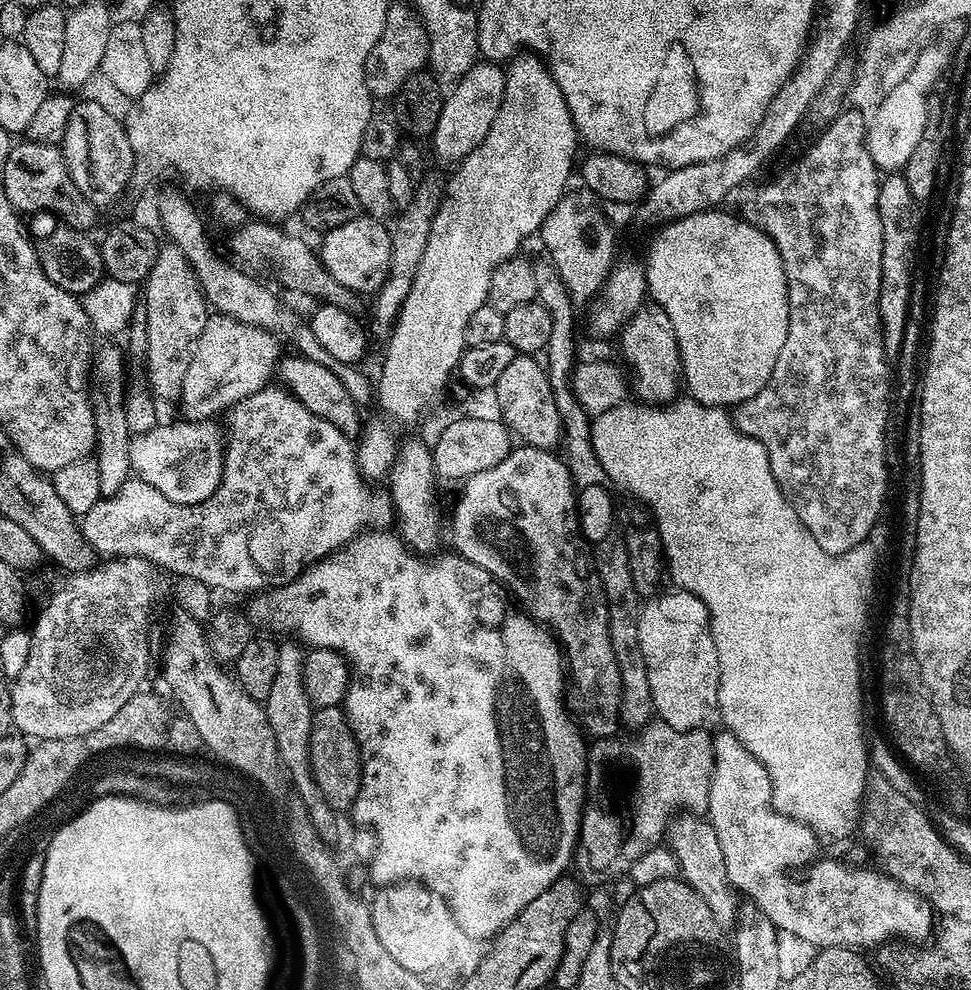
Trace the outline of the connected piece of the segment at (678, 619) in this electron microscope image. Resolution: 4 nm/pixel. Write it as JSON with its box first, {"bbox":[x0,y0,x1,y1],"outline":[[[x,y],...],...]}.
{"bbox":[638,590,720,732],"outline":[[[683,590],[671,591],[641,607],[638,643],[646,662],[655,715],[676,732],[695,732],[717,715],[720,706],[718,646],[714,646],[712,623],[702,601]]]}

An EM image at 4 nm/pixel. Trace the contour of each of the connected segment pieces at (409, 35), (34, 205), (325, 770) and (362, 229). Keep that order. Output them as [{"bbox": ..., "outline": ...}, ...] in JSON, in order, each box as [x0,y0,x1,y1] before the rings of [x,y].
[{"bbox":[364,3,429,98],"outline":[[[393,3],[389,7],[386,14],[386,26],[382,30],[382,38],[378,38],[374,50],[370,50],[368,61],[364,67],[364,81],[369,92],[376,98],[380,98],[380,96],[395,97],[396,91],[403,86],[406,78],[410,78],[416,72],[421,71],[429,63],[428,31],[424,29],[424,22],[419,15],[407,3],[404,4]]]},{"bbox":[2,142,97,233],"outline":[[[31,142],[13,143],[6,166],[2,170],[2,186],[6,190],[6,198],[10,198],[10,202],[16,207],[17,213],[24,212],[53,212],[67,227],[72,228],[76,232],[87,233],[88,228],[92,228],[96,224],[97,205],[92,204],[82,194],[82,190],[78,190],[78,186],[74,186],[74,182],[68,173],[68,167],[64,161],[63,151],[54,144],[34,144]]]},{"bbox":[308,707,360,814],"outline":[[[343,707],[316,708],[313,711],[308,767],[314,774],[314,782],[324,801],[337,814],[347,813],[358,798],[360,789],[360,747],[344,717]]]},{"bbox":[318,214,392,294],"outline":[[[363,214],[355,216],[350,222],[334,230],[323,233],[324,240],[318,246],[318,255],[325,270],[333,276],[335,282],[348,286],[359,294],[375,294],[388,281],[390,270],[390,252],[392,233],[381,221]]]}]

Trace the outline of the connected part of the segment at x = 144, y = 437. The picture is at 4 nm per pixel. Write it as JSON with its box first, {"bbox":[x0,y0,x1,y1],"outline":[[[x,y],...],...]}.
{"bbox":[129,418,225,504],"outline":[[[181,418],[177,424],[160,422],[149,432],[131,437],[129,462],[131,471],[145,480],[158,494],[166,494],[170,502],[201,504],[215,496],[224,473],[225,448],[188,448],[196,442],[196,421]]]}

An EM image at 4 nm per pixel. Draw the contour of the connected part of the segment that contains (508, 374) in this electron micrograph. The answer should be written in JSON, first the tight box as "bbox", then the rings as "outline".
{"bbox":[492,354,564,451],"outline":[[[518,354],[502,370],[492,394],[496,396],[499,417],[523,445],[551,451],[557,447],[557,443],[561,443],[564,436],[563,428],[547,369],[540,360],[536,360],[539,359],[533,355]]]}

